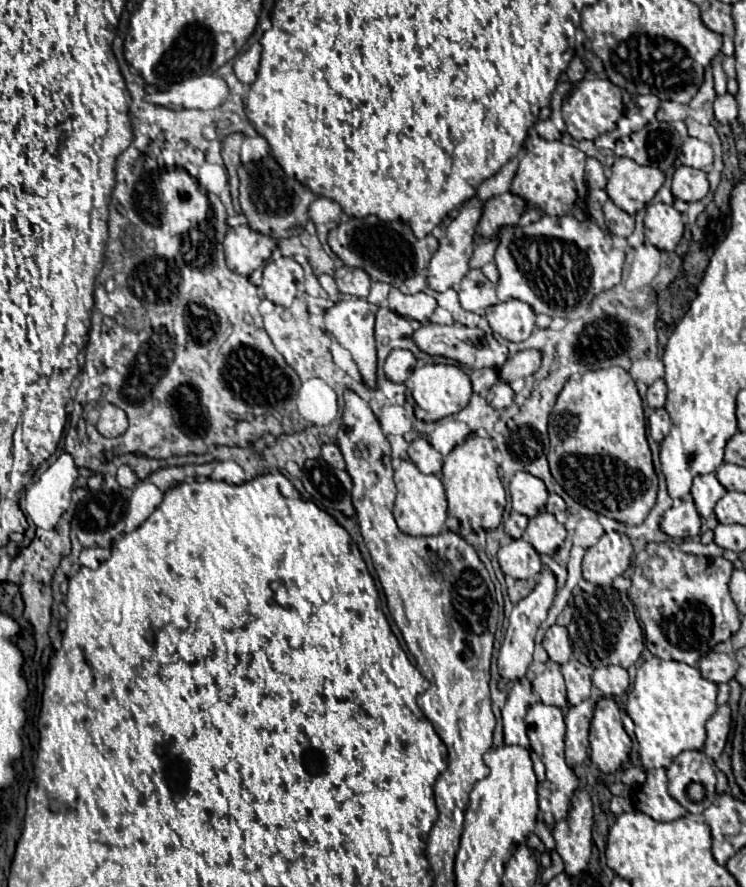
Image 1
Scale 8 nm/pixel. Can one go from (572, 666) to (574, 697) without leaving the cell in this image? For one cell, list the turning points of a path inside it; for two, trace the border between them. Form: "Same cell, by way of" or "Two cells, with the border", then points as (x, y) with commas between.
Same cell, by way of (573, 674), (581, 688)

